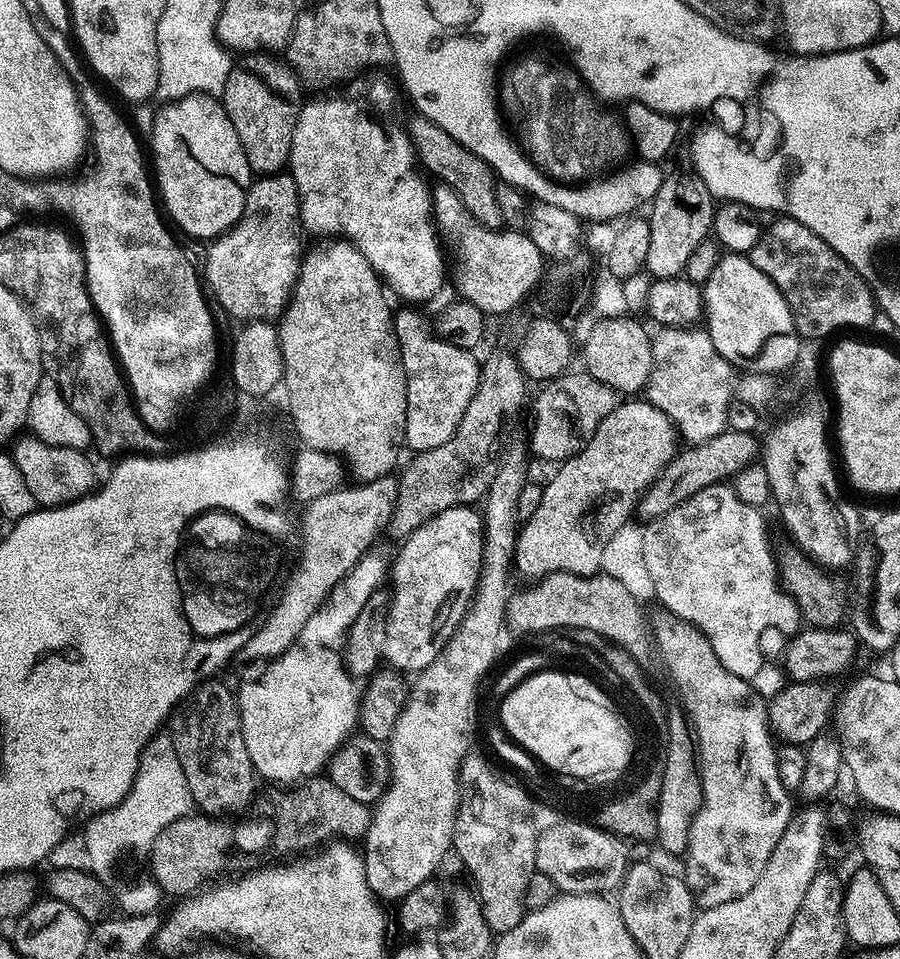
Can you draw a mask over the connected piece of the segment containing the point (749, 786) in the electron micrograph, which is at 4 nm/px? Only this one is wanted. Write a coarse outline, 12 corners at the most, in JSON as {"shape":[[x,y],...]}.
{"shape":[[651,617],[702,802],[697,909],[742,898],[794,815],[765,697],[694,625]]}

